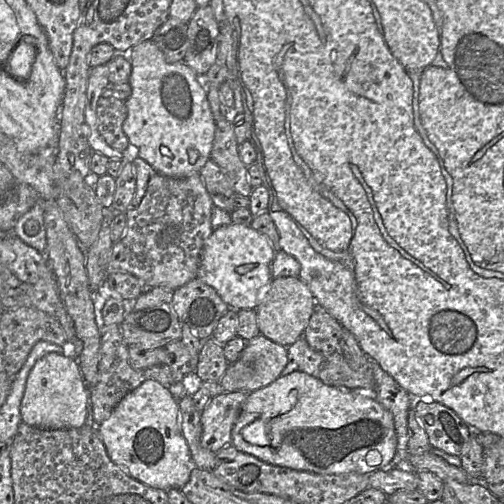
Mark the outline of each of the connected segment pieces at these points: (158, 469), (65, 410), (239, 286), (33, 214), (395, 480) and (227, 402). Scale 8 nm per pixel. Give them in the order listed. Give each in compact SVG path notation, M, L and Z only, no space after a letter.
M145 380L127 393L115 406L111 415L96 426L96 429L111 461L127 475L149 487L164 491L181 490L189 481L191 471L196 468L187 441L180 430L178 400L171 395L168 387L155 380Z
M47 354L29 372L20 406L22 423L46 429L72 429L85 425L88 388L77 360L60 354Z
M230 223L213 230L210 237L206 240L201 255L197 278L211 286L230 309L255 310L262 299L264 291L273 279L271 263L275 253L276 251L273 250L266 236L248 225Z
M38 202L17 221L12 235L23 243L36 249L39 253L46 252L46 230L44 226L43 202Z
M407 460L398 466L389 466L368 475L368 487L382 490L387 496L404 490L416 490L418 479Z
M244 391L223 392L211 397L201 411L200 444L214 453L231 444L232 428L247 398Z

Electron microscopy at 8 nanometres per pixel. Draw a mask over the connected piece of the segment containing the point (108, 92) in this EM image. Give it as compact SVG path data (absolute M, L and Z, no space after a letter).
M111 86L104 89L101 96L99 97L96 108L96 116L97 129L105 142L115 150L129 153L129 140L123 132L123 122L127 117L127 108L125 101L117 98L114 95L114 91Z

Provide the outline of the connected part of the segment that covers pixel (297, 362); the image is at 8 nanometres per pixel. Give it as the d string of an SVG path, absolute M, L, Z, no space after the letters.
M301 335L287 347L287 364L280 375L284 376L293 371L301 371L318 378L324 359L325 357L313 350L305 337Z

